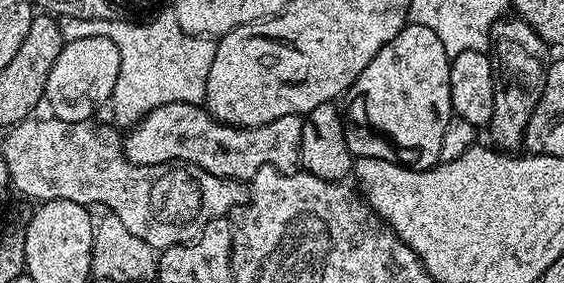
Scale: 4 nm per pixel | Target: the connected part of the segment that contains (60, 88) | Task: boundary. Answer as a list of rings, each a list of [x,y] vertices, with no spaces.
[[[76,37],[64,44],[54,67],[50,67],[50,79],[46,79],[44,101],[49,105],[51,116],[60,121],[90,121],[100,108],[107,106],[112,100],[114,83],[118,83],[118,67],[120,56],[118,47],[105,37]]]

